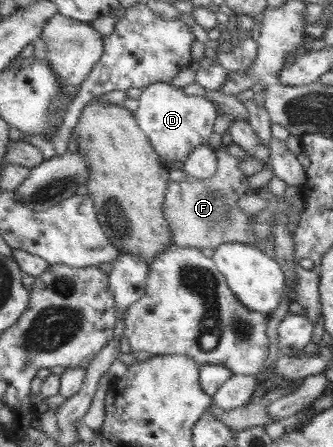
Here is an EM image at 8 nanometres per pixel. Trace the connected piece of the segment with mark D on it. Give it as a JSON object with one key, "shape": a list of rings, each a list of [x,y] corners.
{"shape":[[[156,82],[144,89],[137,110],[139,124],[155,144],[165,163],[186,163],[194,149],[209,145],[221,112],[214,101],[205,96],[187,95],[182,88],[166,82]]]}

